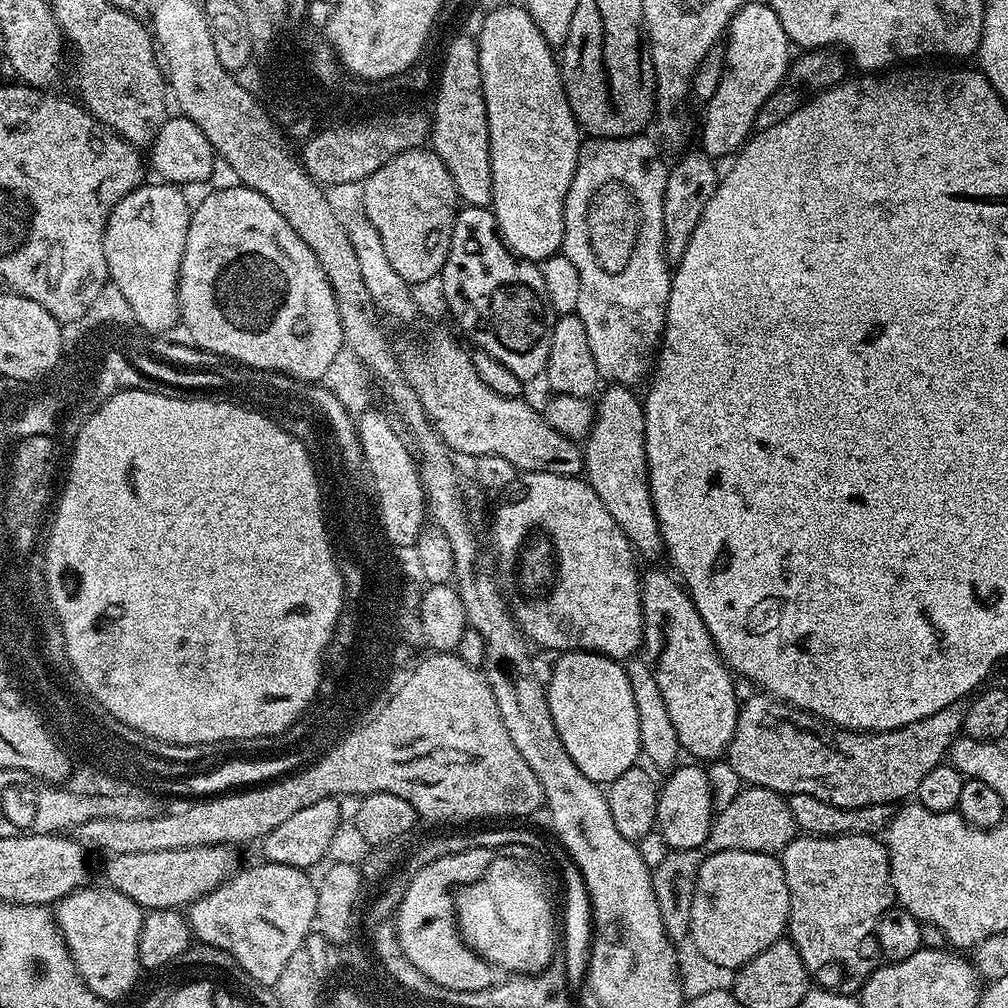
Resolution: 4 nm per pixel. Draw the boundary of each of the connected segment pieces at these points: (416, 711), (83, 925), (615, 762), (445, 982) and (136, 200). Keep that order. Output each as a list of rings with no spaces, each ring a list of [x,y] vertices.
[[[454,652],[431,653],[430,657],[421,659],[416,666],[420,669],[420,672],[416,672],[416,680],[412,680],[412,684],[408,684],[408,688],[404,688],[404,692],[400,692],[400,696],[396,696],[396,700],[392,700],[392,708],[388,708],[388,712],[384,712],[384,716],[380,716],[380,724],[372,724],[372,728],[368,728],[368,732],[360,732],[360,736],[355,736],[352,732],[352,740],[341,739],[331,745],[325,751],[328,753],[317,764],[310,766],[308,764],[283,778],[265,783],[263,786],[252,786],[247,790],[233,791],[231,794],[197,799],[195,802],[189,803],[192,804],[189,808],[180,808],[177,812],[166,813],[165,816],[153,814],[146,818],[90,818],[90,822],[75,825],[75,840],[89,849],[97,848],[98,851],[105,852],[105,857],[108,858],[122,854],[150,854],[150,850],[178,850],[179,848],[210,846],[211,844],[237,846],[236,844],[248,844],[251,840],[263,841],[264,837],[270,834],[270,830],[278,830],[278,826],[282,826],[282,822],[286,822],[286,818],[290,818],[298,810],[306,810],[306,806],[314,806],[314,802],[322,802],[322,798],[327,796],[345,798],[344,796],[352,796],[355,792],[360,798],[375,792],[398,794],[398,798],[406,798],[406,802],[410,802],[410,806],[414,806],[417,817],[424,819],[425,816],[428,820],[484,820],[487,816],[528,816],[531,812],[542,808],[544,804],[542,786],[538,782],[538,778],[534,778],[534,770],[530,770],[530,766],[526,766],[526,758],[522,758],[522,754],[518,754],[518,746],[514,746],[514,742],[510,742],[510,734],[506,734],[502,714],[498,714],[498,702],[494,702],[494,694],[490,690],[483,671],[477,670]]]
[[[85,886],[77,888],[75,892],[56,901],[54,915],[60,932],[64,935],[64,941],[68,952],[72,956],[74,966],[80,977],[86,982],[86,986],[98,998],[115,1002],[120,1000],[136,984],[136,975],[142,972],[140,959],[138,958],[138,938],[142,934],[142,922],[145,909],[139,908],[126,894],[107,886],[91,888]]]
[[[564,652],[557,655],[555,659],[556,665],[552,668],[552,677],[546,680],[546,691],[548,693],[548,705],[550,706],[550,718],[554,718],[558,738],[562,738],[562,746],[566,746],[566,754],[570,754],[570,758],[574,758],[574,766],[578,766],[578,770],[582,770],[582,774],[586,774],[586,778],[590,778],[595,784],[607,786],[612,783],[614,778],[618,778],[618,774],[626,774],[626,770],[634,767],[641,755],[640,739],[638,738],[638,710],[634,707],[634,694],[630,690],[628,669],[621,661],[612,660],[609,656],[604,656],[600,652]]]
[[[470,850],[435,858],[434,862],[418,870],[396,912],[394,936],[400,939],[399,951],[404,952],[430,982],[438,982],[438,986],[446,986],[446,990],[480,991],[494,984],[493,965],[483,960],[460,934],[454,899],[454,890],[480,876],[487,861],[489,852]]]
[[[145,182],[110,214],[104,227],[104,253],[115,291],[125,296],[137,324],[145,332],[164,334],[178,320],[180,263],[186,246],[190,203],[181,189],[167,182]]]

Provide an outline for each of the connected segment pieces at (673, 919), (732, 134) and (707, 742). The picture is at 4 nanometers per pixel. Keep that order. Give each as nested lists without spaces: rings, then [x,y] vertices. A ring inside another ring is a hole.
[[[741,787],[737,797],[727,803],[726,809],[713,815],[710,834],[706,834],[703,848],[671,849],[658,867],[652,869],[654,898],[658,898],[658,914],[662,914],[662,926],[668,937],[673,942],[689,939],[692,894],[696,890],[695,878],[705,856],[722,850],[746,850],[776,856],[783,853],[787,844],[796,839],[797,835],[798,829],[794,814],[790,814],[787,795],[772,789]]]
[[[746,2],[732,16],[726,33],[724,73],[714,98],[706,102],[704,129],[700,132],[699,147],[707,156],[732,158],[748,143],[756,128],[758,110],[762,102],[781,87],[789,75],[790,41],[778,14],[766,2]],[[728,40],[728,44],[727,44]]]
[[[652,568],[643,573],[640,581],[644,611],[642,648],[645,653],[648,651],[647,659],[656,676],[658,690],[662,690],[681,749],[700,762],[719,761],[727,753],[735,732],[738,699],[732,685],[734,676],[710,638],[710,630],[706,630],[706,622],[702,622],[692,597],[681,587],[677,577],[668,572]]]

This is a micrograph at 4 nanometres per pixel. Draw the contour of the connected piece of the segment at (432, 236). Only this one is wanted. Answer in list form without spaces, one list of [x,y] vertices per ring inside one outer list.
[[[412,148],[400,152],[390,162],[379,167],[374,174],[368,176],[363,188],[363,215],[378,231],[382,246],[385,247],[386,258],[389,259],[390,266],[394,267],[394,272],[413,286],[424,284],[432,278],[434,280],[444,269],[445,258],[448,257],[452,242],[453,223],[460,208],[456,187],[445,163],[430,148]]]

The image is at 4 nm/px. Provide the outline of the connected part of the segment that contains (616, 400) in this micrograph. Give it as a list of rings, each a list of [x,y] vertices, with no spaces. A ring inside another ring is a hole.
[[[608,386],[604,393],[599,393],[600,400],[595,401],[596,420],[588,439],[583,441],[584,471],[588,484],[602,498],[602,506],[610,510],[610,518],[618,522],[618,526],[626,534],[633,549],[641,557],[661,555],[664,552],[664,539],[660,533],[660,523],[654,510],[652,491],[648,481],[648,459],[646,458],[646,422],[644,421],[644,406],[641,397],[635,396],[628,386]]]

